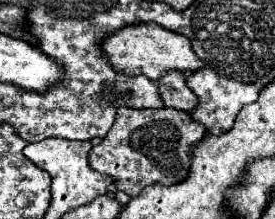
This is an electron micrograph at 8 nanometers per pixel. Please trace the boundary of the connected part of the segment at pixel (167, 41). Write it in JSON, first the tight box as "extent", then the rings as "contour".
{"extent":[100,24,204,80],"contour":[[[130,24],[114,34],[110,34],[106,40],[100,42],[100,48],[114,72],[126,74],[126,76],[138,76],[144,74],[150,80],[158,80],[168,70],[180,70],[180,72],[194,72],[204,68],[204,62],[192,52],[190,40],[182,34],[170,32],[158,24]]]}

